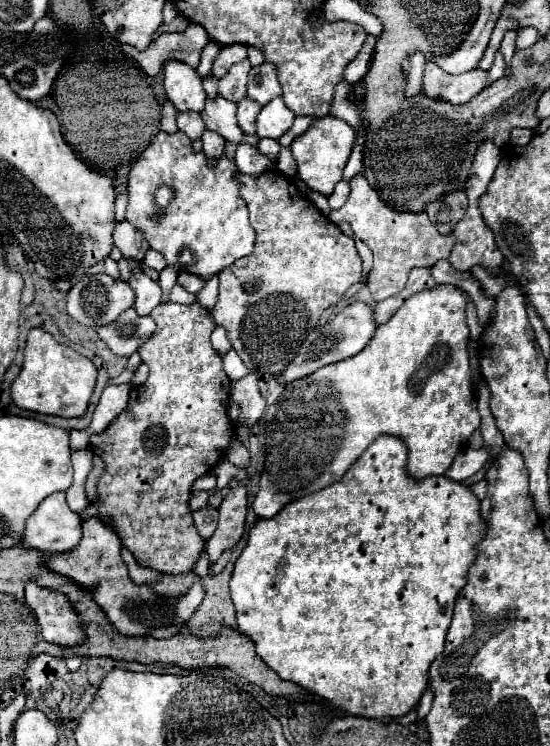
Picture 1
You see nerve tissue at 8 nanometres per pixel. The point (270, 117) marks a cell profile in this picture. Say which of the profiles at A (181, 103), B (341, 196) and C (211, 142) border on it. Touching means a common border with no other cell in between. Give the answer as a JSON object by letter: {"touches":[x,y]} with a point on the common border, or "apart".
{"A":"apart","B":"apart","C":"apart"}

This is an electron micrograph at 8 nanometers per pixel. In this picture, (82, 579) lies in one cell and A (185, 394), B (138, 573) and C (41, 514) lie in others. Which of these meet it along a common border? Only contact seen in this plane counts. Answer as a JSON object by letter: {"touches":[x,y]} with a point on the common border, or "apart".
{"A":{"touches":[110,528]},"B":{"touches":[130,575]},"C":{"touches":[71,548]}}

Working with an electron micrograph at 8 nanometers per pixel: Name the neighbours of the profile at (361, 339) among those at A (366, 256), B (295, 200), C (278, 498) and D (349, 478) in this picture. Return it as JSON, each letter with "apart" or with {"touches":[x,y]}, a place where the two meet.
{"A":"apart","B":{"touches":[297,351]},"C":{"touches":[335,362]},"D":"apart"}

